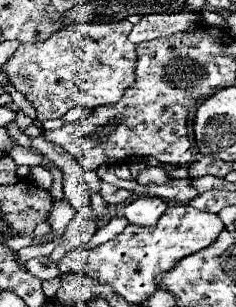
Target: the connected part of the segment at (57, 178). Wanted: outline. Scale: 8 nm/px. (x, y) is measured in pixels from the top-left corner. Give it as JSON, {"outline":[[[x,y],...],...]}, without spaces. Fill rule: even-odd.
{"outline":[[[55,166],[50,167],[49,171],[53,175],[53,185],[51,185],[49,193],[51,193],[51,197],[53,197],[55,201],[63,201],[63,199],[65,199],[65,195],[63,195],[63,183],[62,183],[63,174]]]}

